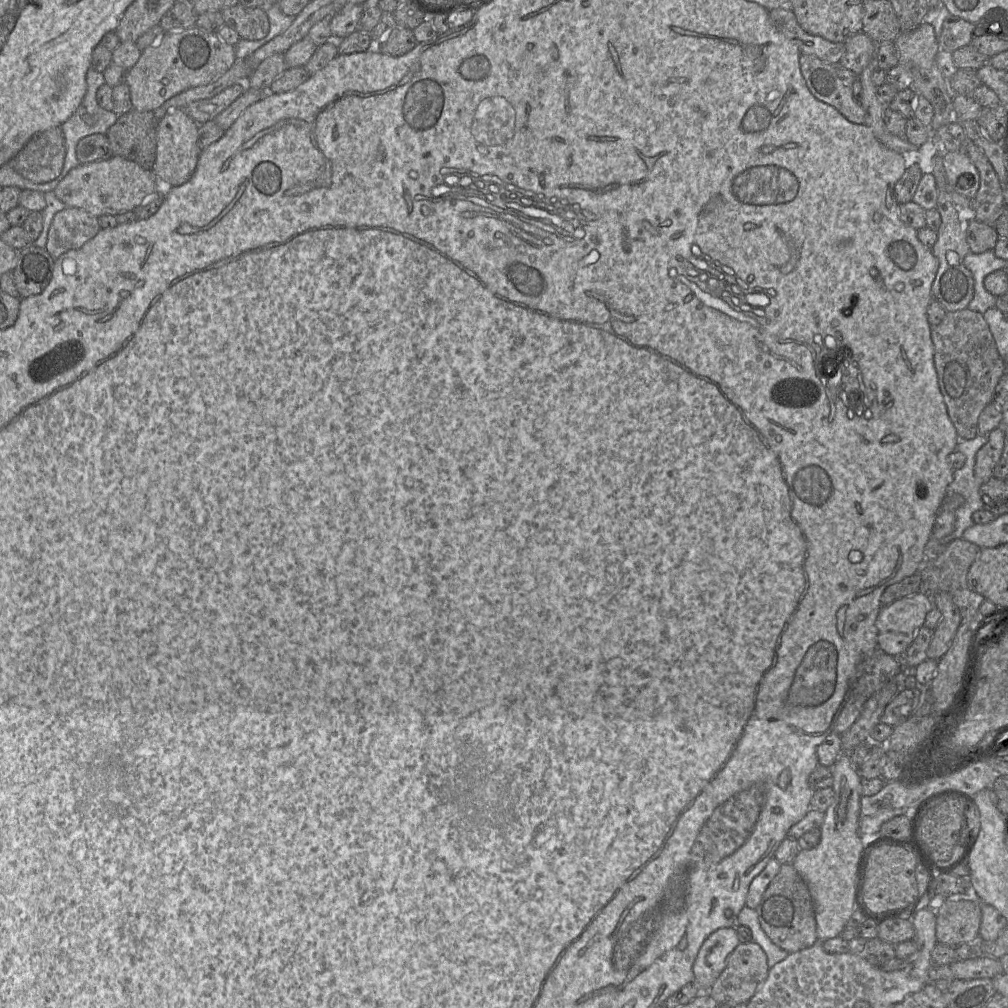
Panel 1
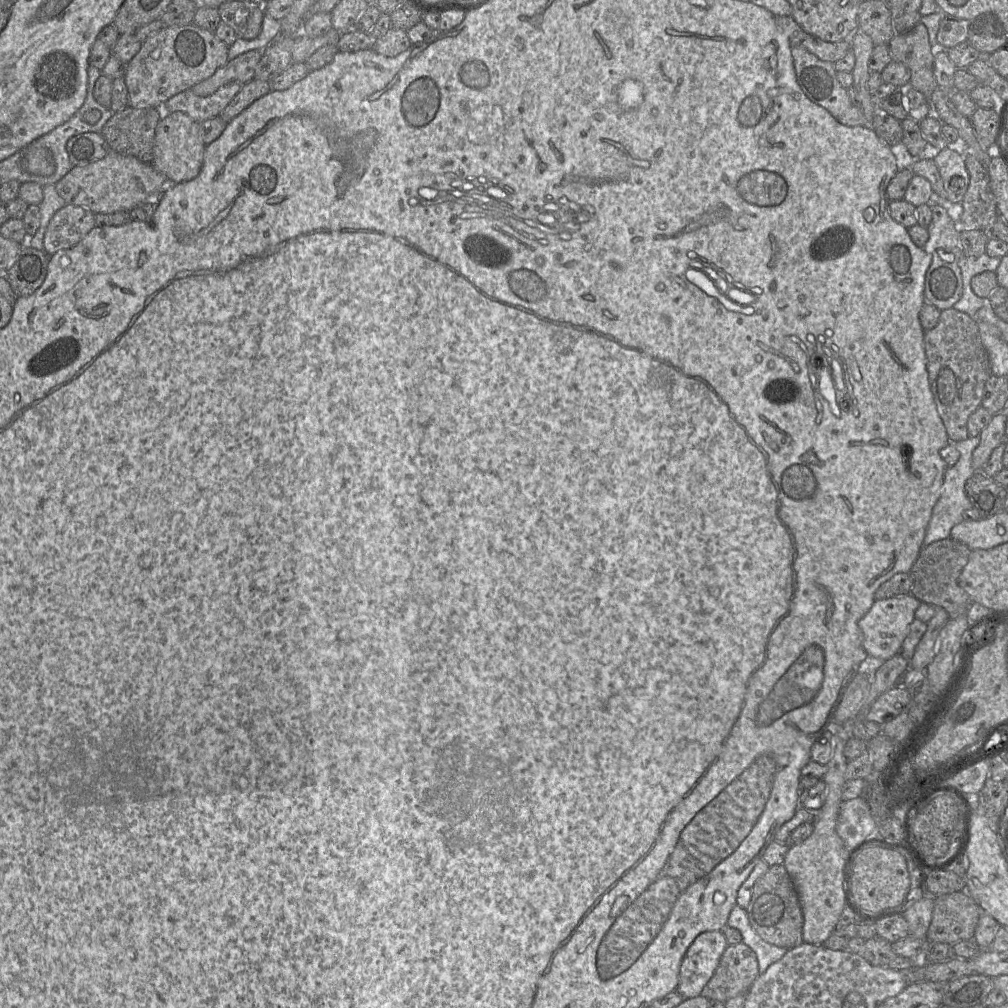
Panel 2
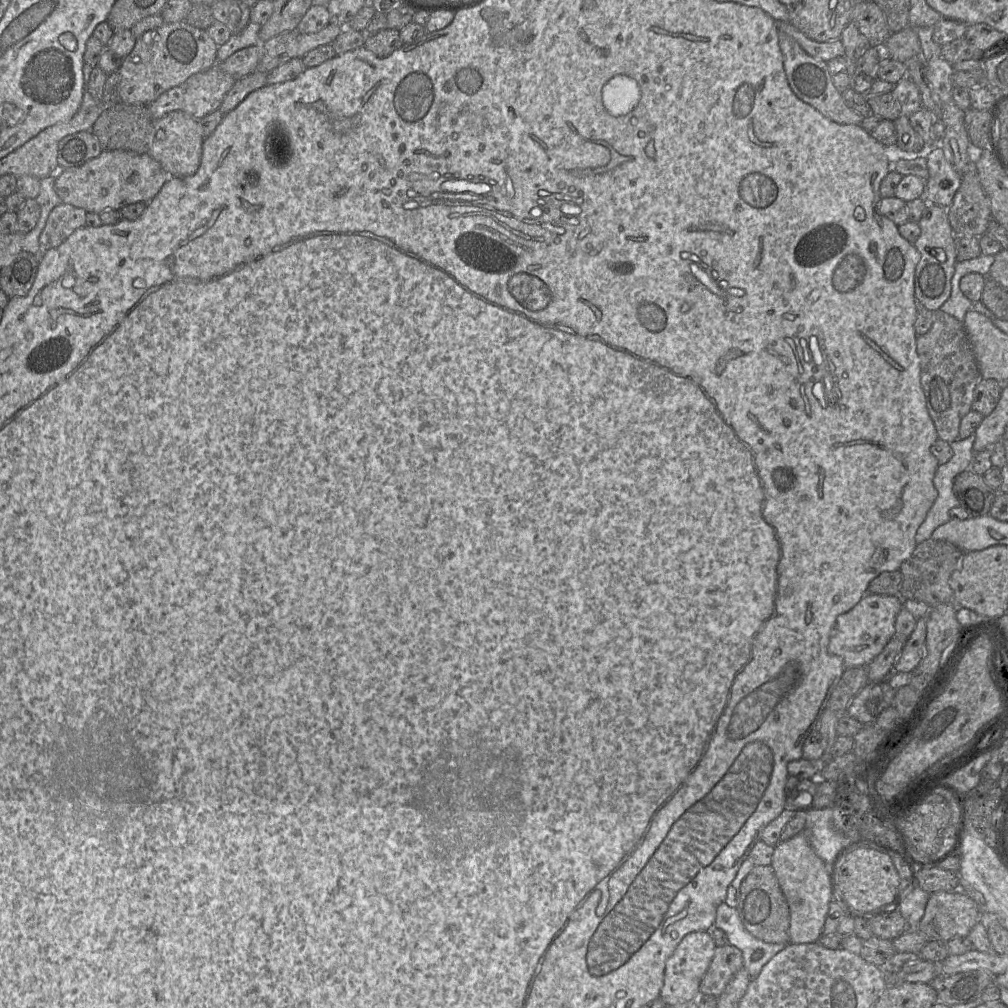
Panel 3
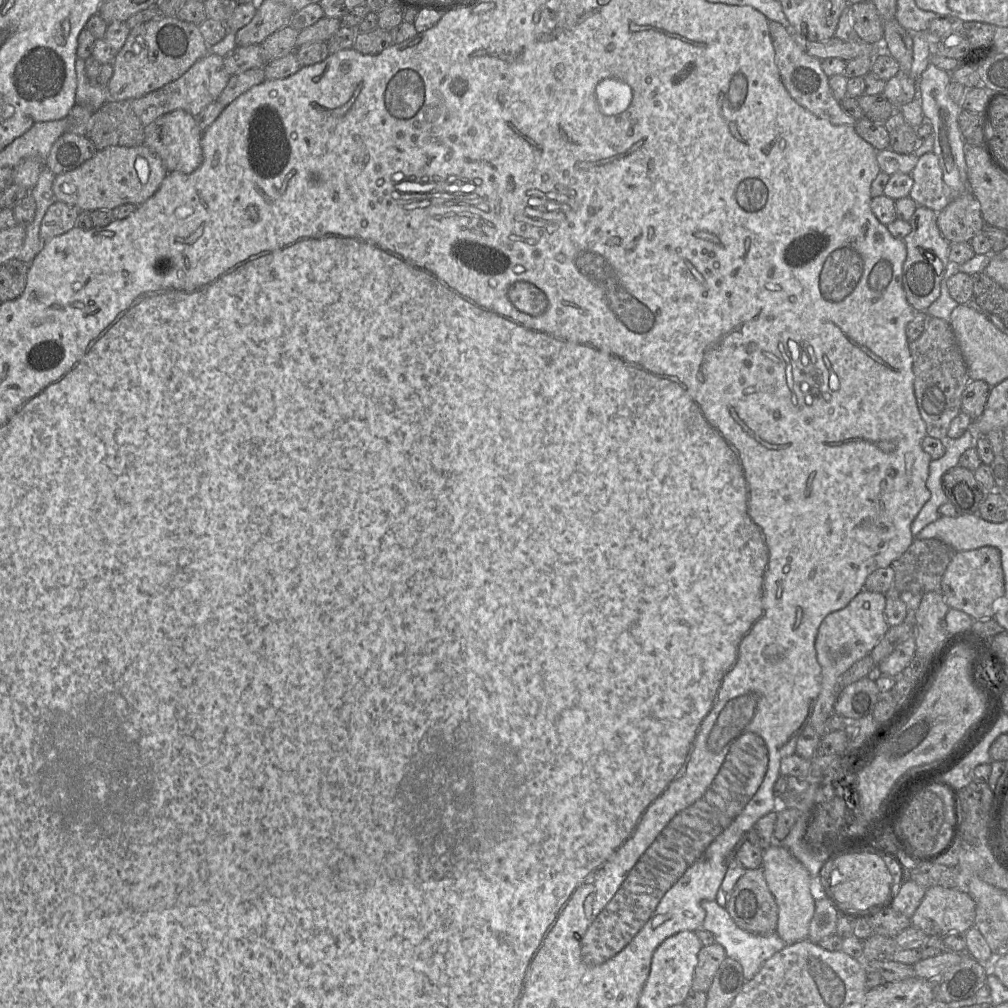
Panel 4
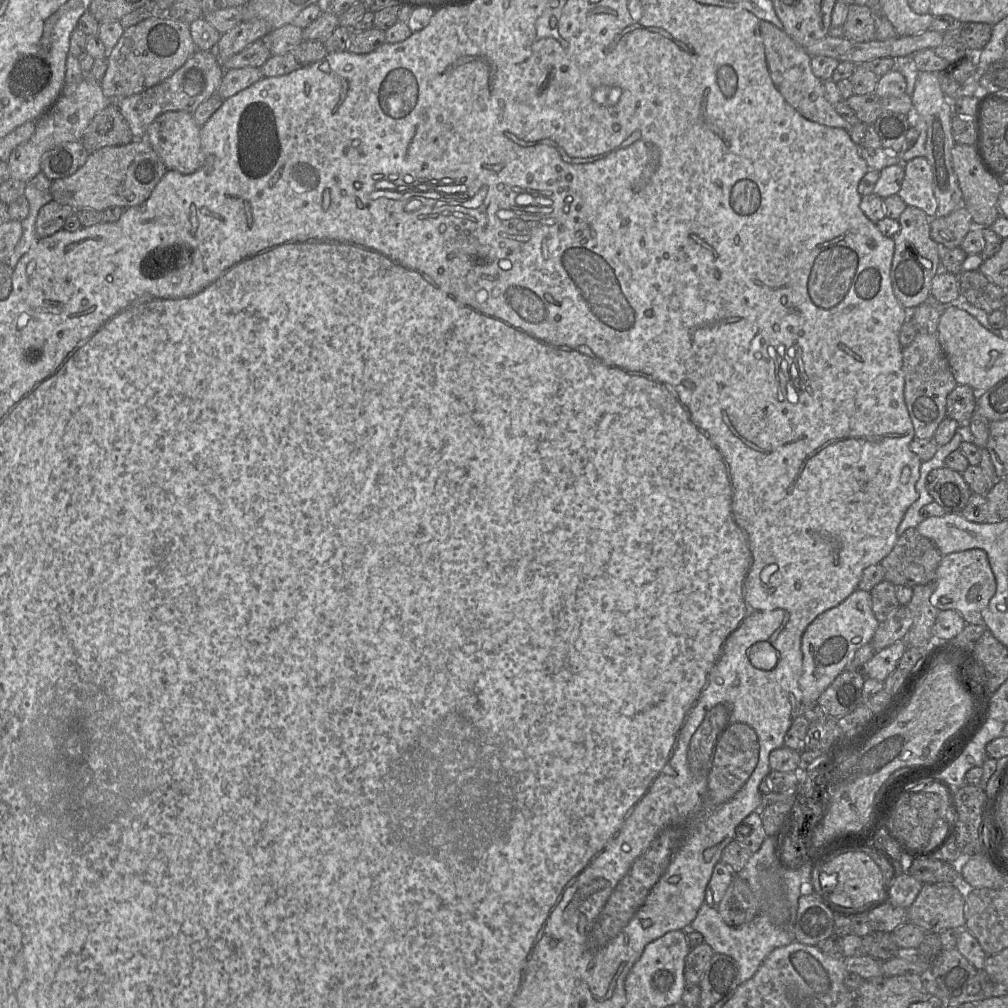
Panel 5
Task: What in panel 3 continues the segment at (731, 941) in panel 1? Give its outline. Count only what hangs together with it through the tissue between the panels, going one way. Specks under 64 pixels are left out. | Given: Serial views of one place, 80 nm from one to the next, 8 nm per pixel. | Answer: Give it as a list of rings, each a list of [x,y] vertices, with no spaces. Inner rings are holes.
[[[692,932],[681,940],[665,965],[664,983],[659,998],[667,1006],[696,1001],[700,995],[700,983],[709,968],[715,949],[715,942],[708,932]]]

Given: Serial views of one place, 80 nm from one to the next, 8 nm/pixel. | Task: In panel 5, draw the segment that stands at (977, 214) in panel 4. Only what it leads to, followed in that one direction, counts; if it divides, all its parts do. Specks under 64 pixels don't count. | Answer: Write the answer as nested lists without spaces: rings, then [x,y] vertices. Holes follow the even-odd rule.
[[[962,206],[944,217],[931,218],[931,238],[942,249],[960,247],[975,225],[968,210]]]

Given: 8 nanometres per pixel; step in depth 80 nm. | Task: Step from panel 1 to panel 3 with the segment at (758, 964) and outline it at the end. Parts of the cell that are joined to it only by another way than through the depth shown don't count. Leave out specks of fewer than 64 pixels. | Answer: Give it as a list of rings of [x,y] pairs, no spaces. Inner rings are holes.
[[[732,945],[716,947],[701,983],[700,995],[718,998],[738,971],[743,968],[742,952]]]

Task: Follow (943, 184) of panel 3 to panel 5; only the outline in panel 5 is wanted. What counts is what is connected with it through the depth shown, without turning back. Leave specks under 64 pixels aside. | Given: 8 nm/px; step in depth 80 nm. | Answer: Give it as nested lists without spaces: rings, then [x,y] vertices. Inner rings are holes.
[[[926,157],[903,163],[904,179],[898,196],[907,206],[923,210],[930,218],[936,217],[938,202],[933,191],[932,168]]]

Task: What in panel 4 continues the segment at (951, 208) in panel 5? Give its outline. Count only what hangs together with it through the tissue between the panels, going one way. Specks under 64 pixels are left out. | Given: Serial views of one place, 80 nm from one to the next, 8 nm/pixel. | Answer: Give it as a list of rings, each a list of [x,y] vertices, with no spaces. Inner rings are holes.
[[[928,65],[918,81],[918,100],[926,119],[933,128],[933,150],[938,157],[943,172],[943,181],[952,192],[952,200],[969,190],[967,177],[967,164],[965,160],[965,140],[959,128],[959,115],[963,111],[949,96],[948,86],[951,82],[951,74],[934,66]]]

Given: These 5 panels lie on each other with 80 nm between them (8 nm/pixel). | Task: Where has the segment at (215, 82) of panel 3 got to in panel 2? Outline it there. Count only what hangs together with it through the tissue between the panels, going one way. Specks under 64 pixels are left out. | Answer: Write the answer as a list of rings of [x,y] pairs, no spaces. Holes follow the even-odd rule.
[[[228,83],[209,96],[198,96],[187,89],[168,99],[161,107],[163,113],[181,111],[197,123],[217,117],[241,89],[242,84]]]

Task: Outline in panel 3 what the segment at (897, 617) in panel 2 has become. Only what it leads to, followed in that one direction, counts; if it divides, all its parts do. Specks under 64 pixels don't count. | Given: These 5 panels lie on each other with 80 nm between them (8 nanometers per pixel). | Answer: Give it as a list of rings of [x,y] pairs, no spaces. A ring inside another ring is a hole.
[[[866,594],[851,610],[837,617],[828,650],[842,658],[845,668],[867,666],[895,635],[895,620],[903,608],[899,595]]]

